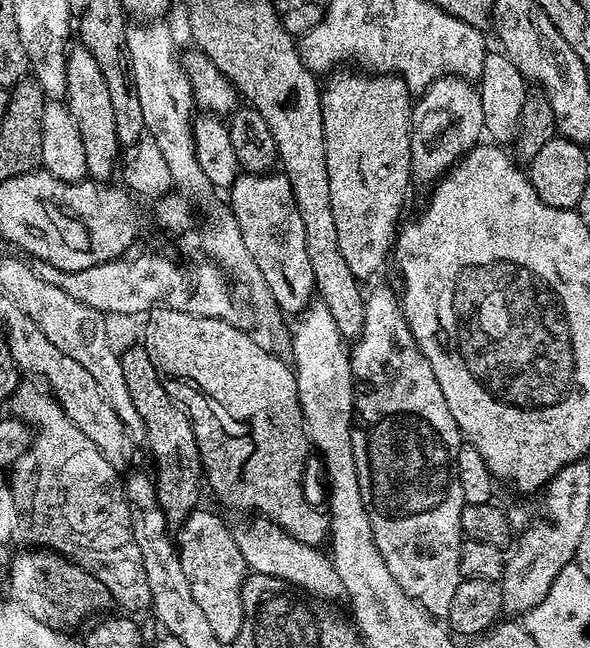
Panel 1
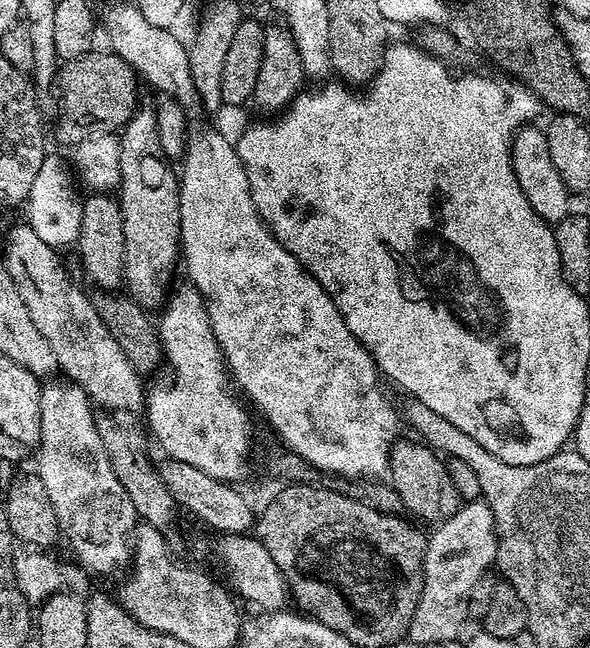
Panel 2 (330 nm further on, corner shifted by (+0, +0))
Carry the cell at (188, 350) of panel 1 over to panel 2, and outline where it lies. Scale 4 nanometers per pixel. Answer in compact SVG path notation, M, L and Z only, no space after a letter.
M137 107L118 136L120 144L120 183L118 199L122 210L122 234L126 234L126 258L124 259L124 283L127 295L145 310L159 309L169 295L168 279L172 267L178 264L180 239L180 181L177 169L172 169L169 157L164 155L158 142L156 108Z

